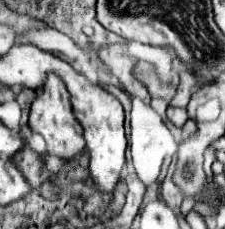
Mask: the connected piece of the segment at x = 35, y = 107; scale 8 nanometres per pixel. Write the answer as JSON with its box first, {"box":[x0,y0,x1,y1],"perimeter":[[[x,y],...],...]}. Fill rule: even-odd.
{"box":[29,75,85,159],"perimeter":[[[47,75],[47,81],[37,91],[37,95],[31,103],[31,111],[29,111],[29,127],[31,127],[31,131],[43,135],[43,139],[47,143],[47,153],[57,155],[59,159],[71,159],[77,151],[81,151],[85,147],[83,129],[81,129],[79,121],[75,121],[67,87],[63,85],[63,81],[57,75]]]}

